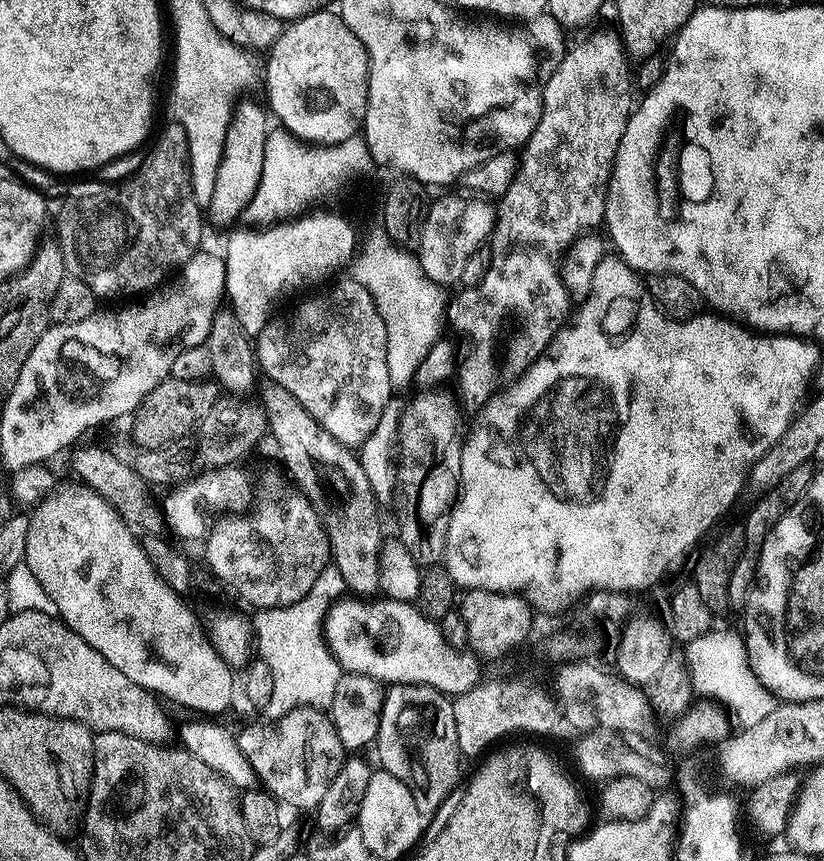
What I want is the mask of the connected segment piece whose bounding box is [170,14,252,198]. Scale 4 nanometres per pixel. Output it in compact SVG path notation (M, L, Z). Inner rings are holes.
M210 14L180 16L180 25L174 28L174 35L174 58L180 61L180 80L170 80L170 86L176 89L176 112L180 112L180 119L175 123L182 126L188 139L188 165L192 189L196 197L204 198L211 194L216 185L216 171L220 165L220 155L224 152L226 134L232 121L232 110L236 104L234 96L251 82L252 60L243 47L233 44L211 24Z

